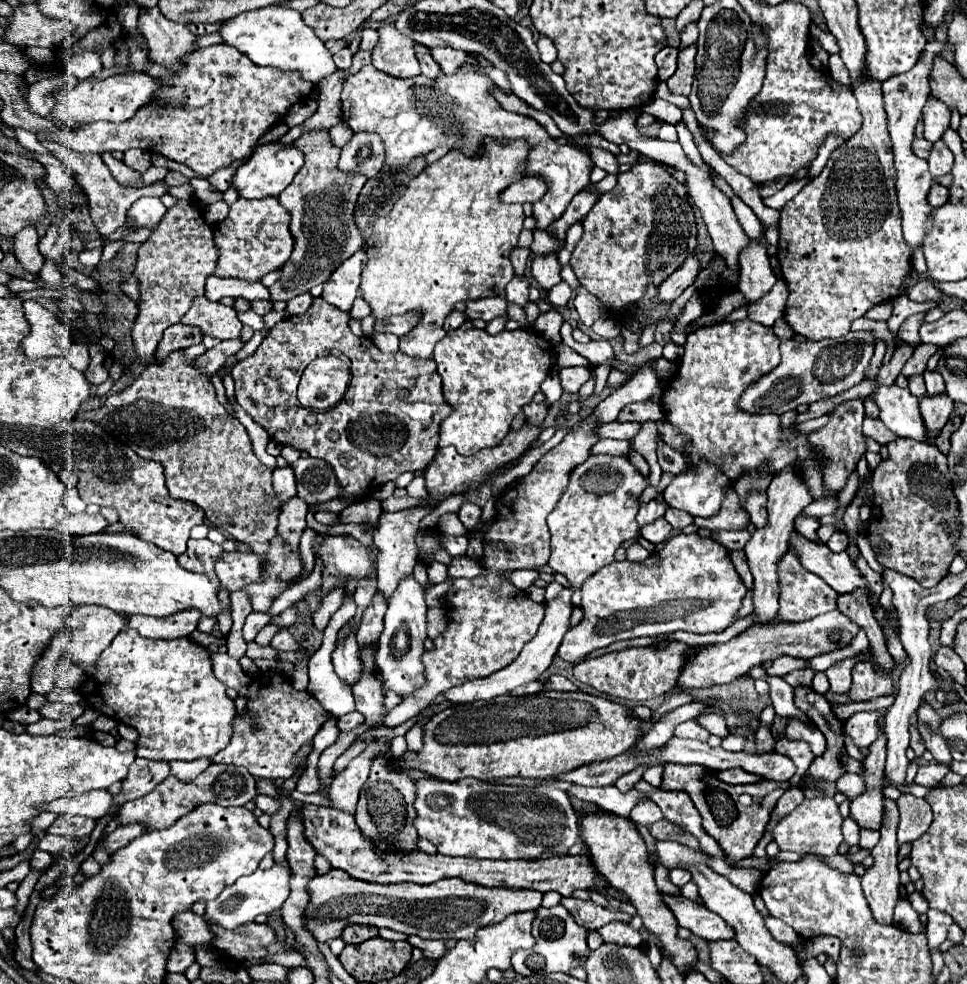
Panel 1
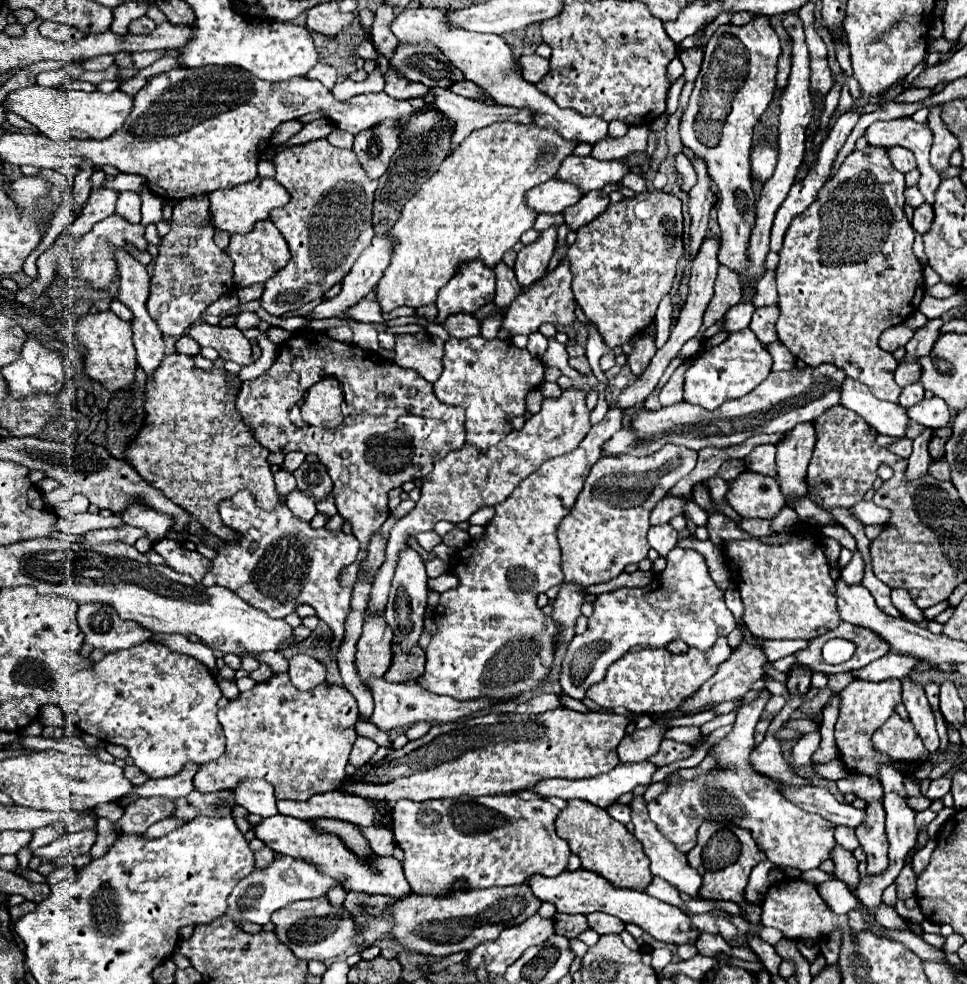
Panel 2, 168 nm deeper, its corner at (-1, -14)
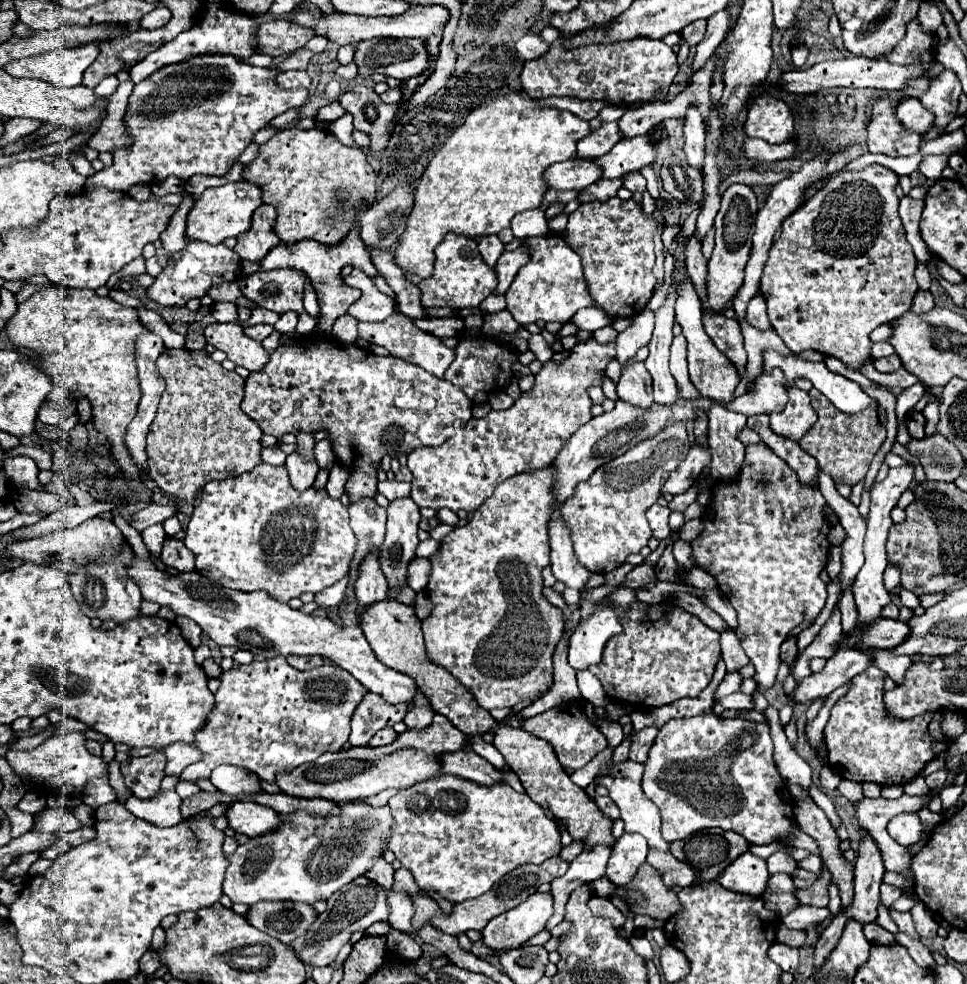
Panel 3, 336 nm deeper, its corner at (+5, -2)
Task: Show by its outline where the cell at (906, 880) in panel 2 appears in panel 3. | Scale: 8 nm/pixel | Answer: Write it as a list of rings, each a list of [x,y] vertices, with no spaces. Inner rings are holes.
[[[882,883],[880,886],[881,902],[884,902],[888,908],[890,908],[890,904],[892,904],[900,894],[902,894],[902,890],[896,888],[896,886],[890,886],[890,884],[886,883]]]

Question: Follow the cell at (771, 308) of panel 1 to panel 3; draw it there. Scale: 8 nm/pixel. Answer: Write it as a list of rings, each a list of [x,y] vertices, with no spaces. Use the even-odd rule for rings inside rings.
[[[762,294],[754,296],[754,300],[750,300],[750,304],[746,308],[746,320],[758,330],[770,330],[770,320],[766,314],[766,300]]]

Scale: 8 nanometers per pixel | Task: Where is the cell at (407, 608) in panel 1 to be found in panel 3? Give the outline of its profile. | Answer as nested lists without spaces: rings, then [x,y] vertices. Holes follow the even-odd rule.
[[[398,498],[390,502],[388,506],[388,530],[386,530],[386,540],[380,550],[380,568],[388,580],[388,590],[390,594],[400,594],[402,588],[408,584],[408,566],[414,560],[414,552],[418,546],[418,522],[420,522],[420,508],[414,504],[412,498]]]

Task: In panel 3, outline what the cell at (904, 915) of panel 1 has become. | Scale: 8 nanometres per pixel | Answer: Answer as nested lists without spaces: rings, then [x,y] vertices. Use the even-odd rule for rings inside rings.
[[[810,856],[810,858],[806,858],[806,860],[800,860],[798,866],[814,872],[818,878],[820,878],[822,872],[824,872],[824,864],[822,864],[822,858],[820,858],[820,856]]]

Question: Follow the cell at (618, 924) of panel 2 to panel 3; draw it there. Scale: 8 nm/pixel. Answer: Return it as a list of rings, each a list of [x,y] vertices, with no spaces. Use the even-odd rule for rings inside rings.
[[[592,896],[592,900],[588,900],[588,908],[594,912],[594,916],[600,918],[610,918],[610,922],[614,922],[614,926],[624,926],[626,918],[622,916],[622,912],[608,900],[608,898],[600,898],[600,896]]]

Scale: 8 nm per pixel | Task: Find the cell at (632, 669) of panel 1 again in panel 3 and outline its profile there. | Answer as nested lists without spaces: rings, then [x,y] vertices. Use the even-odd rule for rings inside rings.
[[[642,602],[634,604],[632,610],[626,614],[624,632],[608,640],[604,654],[602,654],[602,662],[590,668],[590,672],[604,686],[608,698],[626,700],[636,706],[664,706],[664,704],[672,704],[686,696],[698,696],[712,682],[712,674],[720,658],[720,632],[708,628],[696,616],[688,614],[686,610],[678,606],[674,606],[674,610],[670,608],[668,612],[664,612],[660,604],[646,606],[646,616],[656,614],[656,612],[662,612],[662,616],[658,616],[658,620],[654,618],[652,624],[646,624],[646,620],[642,618],[644,616]]]

